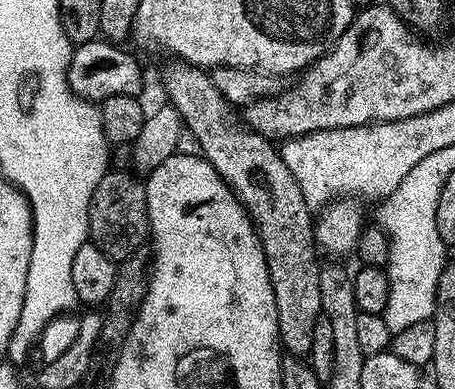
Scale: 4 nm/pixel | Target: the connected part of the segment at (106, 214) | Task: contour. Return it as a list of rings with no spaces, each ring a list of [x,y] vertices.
[[[116,169],[108,172],[94,189],[88,208],[88,234],[94,244],[107,257],[121,261],[137,252],[147,240],[151,225],[148,221],[148,201],[143,182]]]

